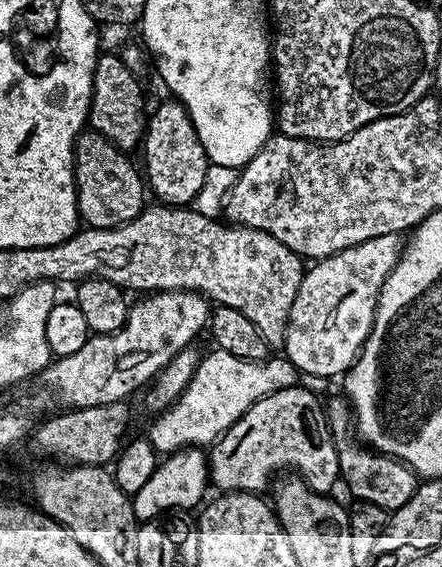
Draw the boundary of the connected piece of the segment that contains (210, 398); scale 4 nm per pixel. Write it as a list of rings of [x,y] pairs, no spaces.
[[[219,348],[212,350],[206,358],[199,359],[190,383],[176,403],[156,418],[148,439],[157,453],[171,454],[185,447],[210,446],[234,422],[240,420],[252,404],[256,404],[262,397],[280,389],[295,387],[299,383],[299,369],[286,356],[252,361],[240,359]]]

